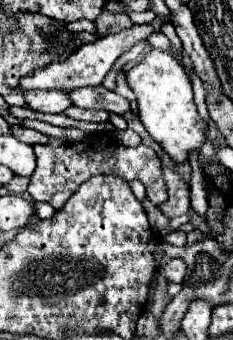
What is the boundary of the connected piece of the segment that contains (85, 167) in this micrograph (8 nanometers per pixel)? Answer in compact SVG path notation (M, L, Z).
M89 135L81 143L67 143L63 139L51 137L47 145L35 145L33 149L37 155L37 169L27 191L35 201L45 201L55 209L61 209L73 191L77 191L81 181L87 181L93 175L115 175L123 177L125 181L139 179L145 185L151 203L161 205L167 201L167 185L161 173L161 161L147 145L123 147L111 135Z

